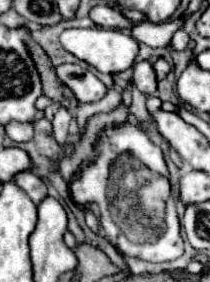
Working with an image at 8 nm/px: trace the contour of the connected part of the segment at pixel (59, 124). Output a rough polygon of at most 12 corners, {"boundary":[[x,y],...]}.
{"boundary":[[60,106],[52,126],[58,144],[68,138],[72,114]]}

